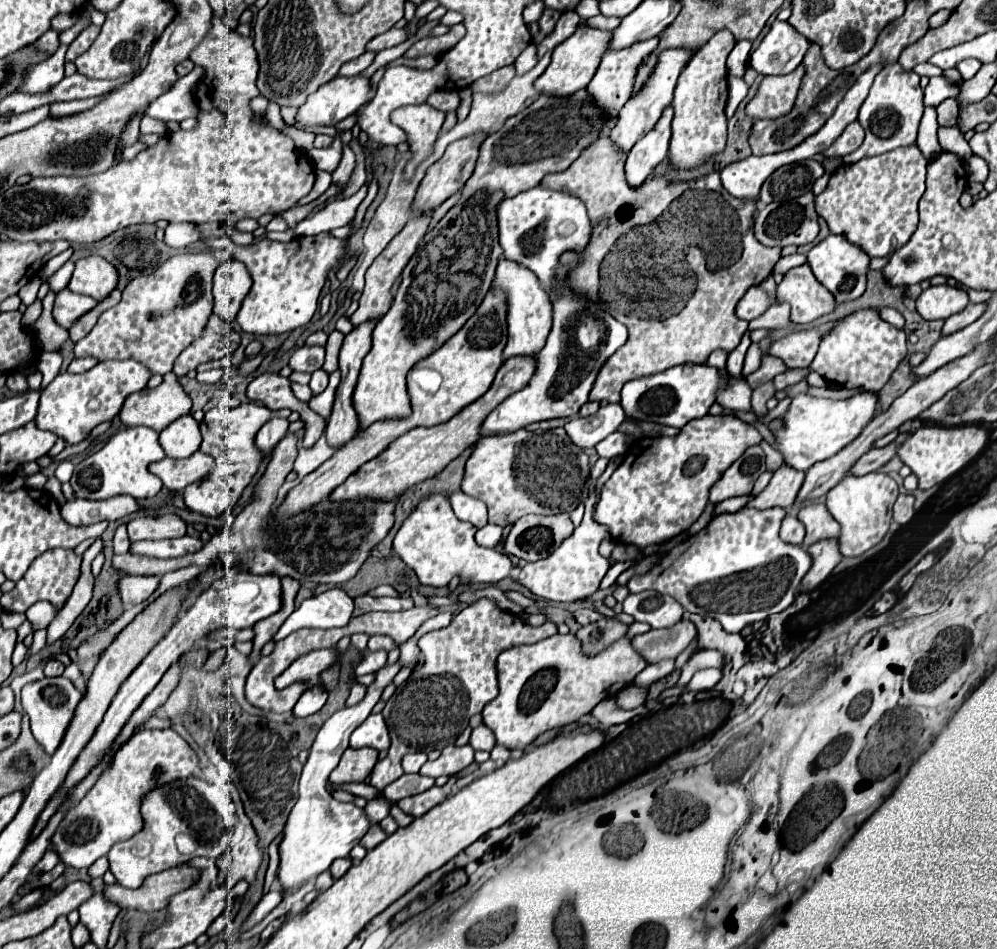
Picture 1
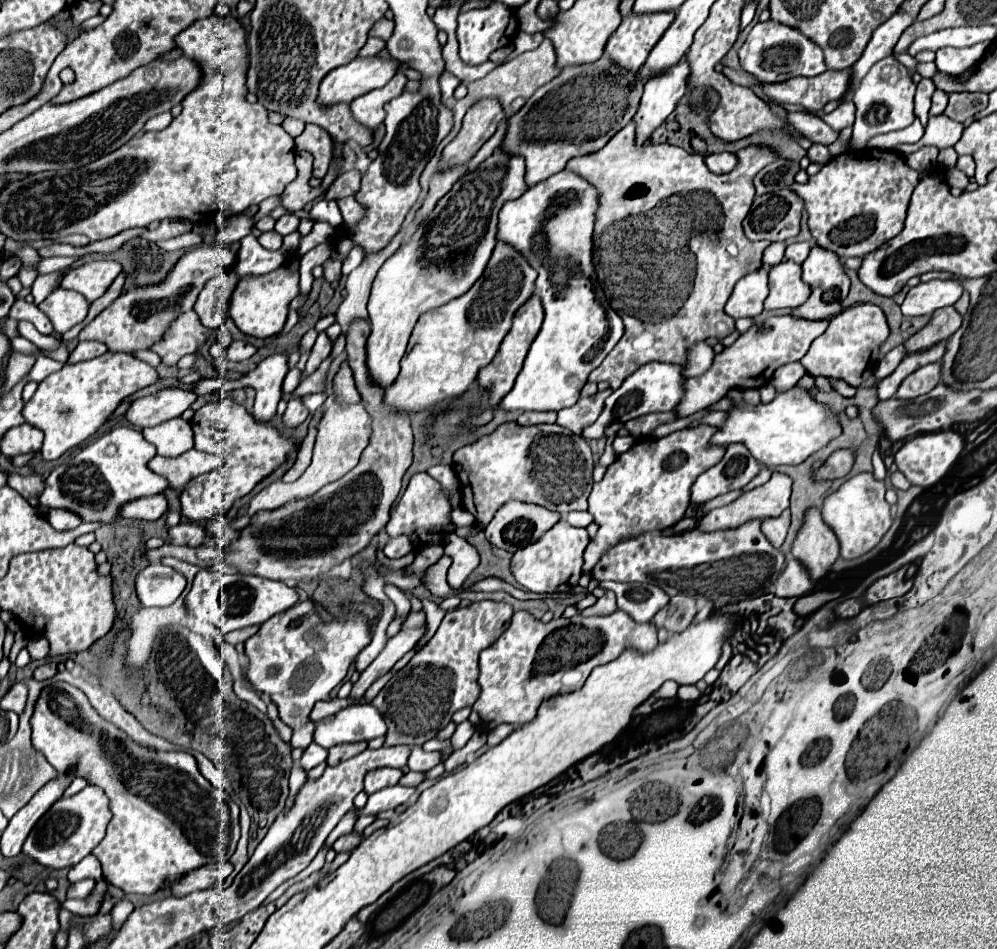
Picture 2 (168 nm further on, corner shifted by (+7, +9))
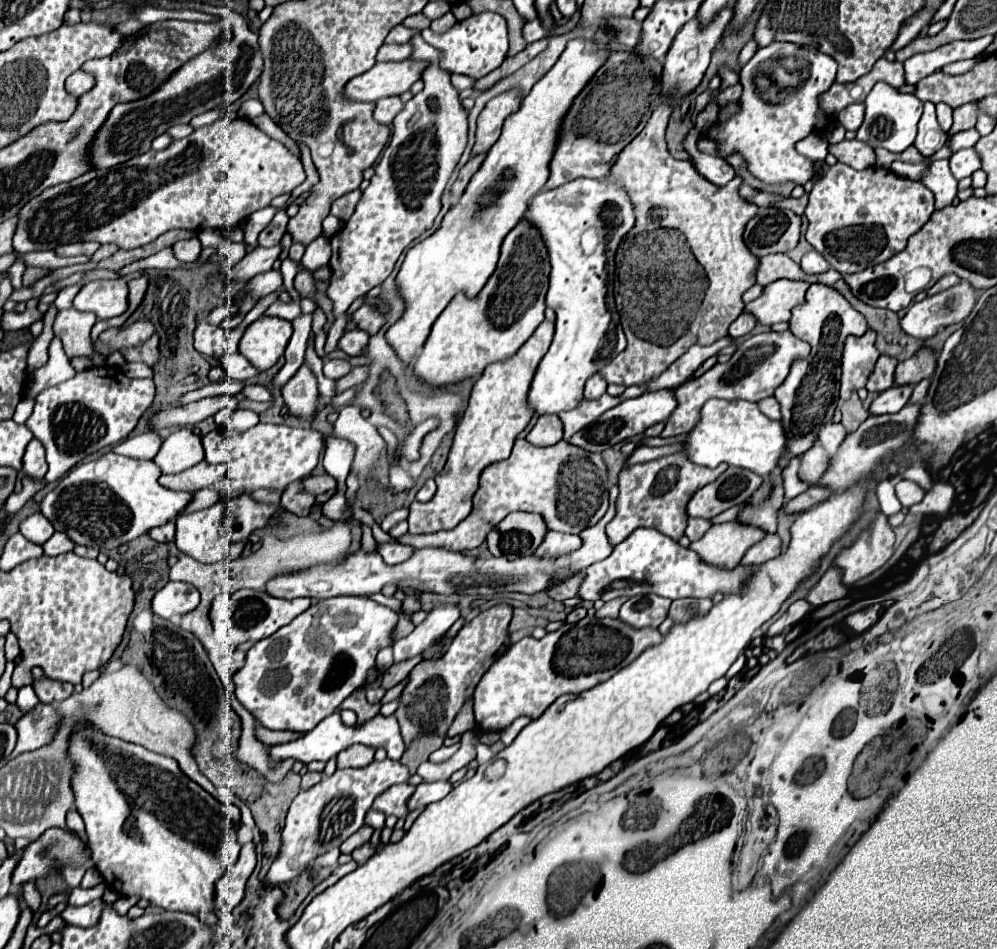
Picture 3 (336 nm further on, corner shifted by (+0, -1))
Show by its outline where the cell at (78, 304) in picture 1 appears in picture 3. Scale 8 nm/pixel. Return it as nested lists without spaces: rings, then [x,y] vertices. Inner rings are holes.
[[[74,308],[60,310],[54,320],[54,334],[62,340],[64,352],[68,358],[74,356],[90,356],[92,350],[92,340],[90,340],[90,330],[94,326],[96,318],[94,314],[86,314]]]

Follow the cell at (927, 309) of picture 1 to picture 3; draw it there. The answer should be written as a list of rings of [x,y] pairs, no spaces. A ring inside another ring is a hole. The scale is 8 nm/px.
[[[960,282],[922,302],[914,302],[900,320],[902,330],[914,338],[930,338],[940,328],[962,322],[972,312],[976,296],[976,290],[968,282]]]

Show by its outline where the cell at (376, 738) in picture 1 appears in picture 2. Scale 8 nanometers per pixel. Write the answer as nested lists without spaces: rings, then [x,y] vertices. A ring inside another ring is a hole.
[[[355,704],[319,722],[313,730],[313,742],[321,748],[331,748],[345,742],[373,740],[385,736],[385,732],[387,724],[373,704]]]

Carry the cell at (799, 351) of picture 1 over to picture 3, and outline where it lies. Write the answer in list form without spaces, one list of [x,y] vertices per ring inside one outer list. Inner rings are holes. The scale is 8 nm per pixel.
[[[764,332],[746,338],[738,350],[732,354],[732,358],[724,364],[712,366],[708,372],[704,372],[698,378],[692,378],[684,382],[680,388],[676,388],[676,400],[678,408],[670,414],[666,420],[666,428],[660,436],[678,436],[684,432],[690,432],[690,426],[698,422],[698,412],[702,410],[704,402],[710,398],[722,398],[722,400],[748,400],[748,402],[760,402],[762,398],[768,398],[774,394],[774,390],[786,380],[786,374],[790,372],[790,366],[798,358],[808,358],[810,344],[794,338],[794,334],[786,332]]]

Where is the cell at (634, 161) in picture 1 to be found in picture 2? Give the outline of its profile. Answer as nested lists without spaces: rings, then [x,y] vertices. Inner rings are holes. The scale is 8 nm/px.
[[[679,60],[675,66],[653,74],[647,84],[639,104],[639,112],[635,114],[637,124],[637,144],[643,144],[651,132],[665,122],[665,118],[675,110],[677,102],[683,98],[687,88],[687,78],[691,70],[687,60]]]

